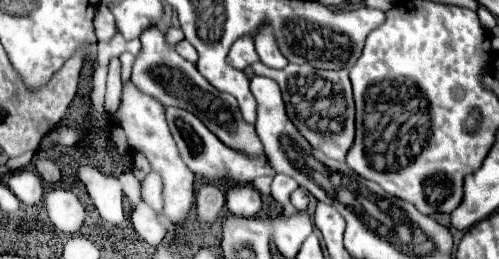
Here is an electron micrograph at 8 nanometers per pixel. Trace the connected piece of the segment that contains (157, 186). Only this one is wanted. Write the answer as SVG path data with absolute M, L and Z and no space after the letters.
M151 172L145 176L143 180L143 188L141 188L141 196L143 200L157 212L161 212L161 180L159 174Z

